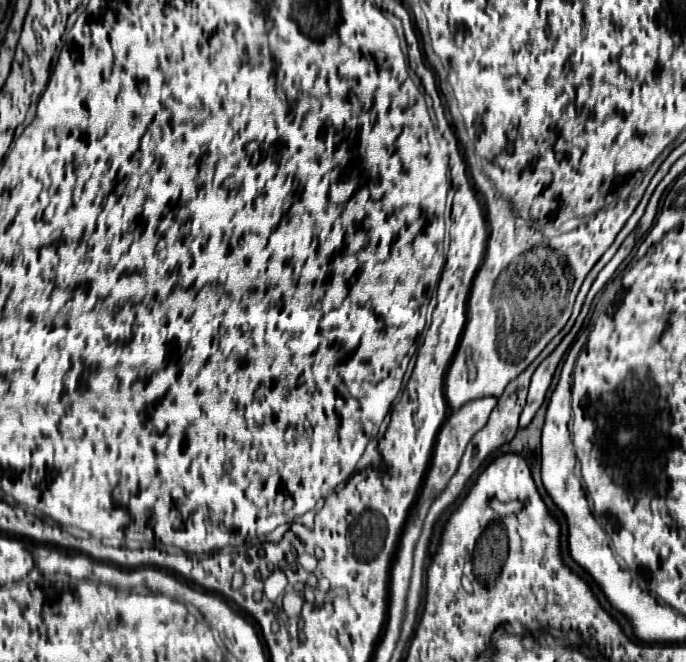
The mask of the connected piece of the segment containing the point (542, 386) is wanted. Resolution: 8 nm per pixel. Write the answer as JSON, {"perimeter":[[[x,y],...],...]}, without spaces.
{"perimeter":[[[572,330],[572,332],[556,346],[556,350],[554,350],[548,358],[544,358],[542,364],[536,368],[536,372],[534,372],[534,376],[532,376],[532,382],[530,382],[528,402],[526,402],[526,408],[524,408],[522,418],[520,418],[520,426],[528,426],[528,424],[532,422],[532,418],[534,418],[536,410],[542,406],[542,402],[544,402],[544,398],[546,398],[546,392],[548,392],[550,384],[552,384],[552,376],[554,376],[554,372],[556,372],[556,368],[558,368],[558,362],[560,362],[560,358],[564,356],[566,348],[572,344],[572,340],[574,340],[576,334],[578,334],[578,332]]]}

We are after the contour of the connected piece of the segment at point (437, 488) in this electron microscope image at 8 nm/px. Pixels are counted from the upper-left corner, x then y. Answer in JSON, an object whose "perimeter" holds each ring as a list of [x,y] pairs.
{"perimeter":[[[486,396],[486,398],[478,398],[478,400],[470,400],[468,404],[464,404],[458,412],[454,412],[444,424],[442,424],[442,430],[438,432],[438,438],[436,438],[436,446],[434,446],[432,460],[430,460],[430,466],[428,466],[428,472],[424,476],[424,482],[422,482],[422,518],[426,514],[426,510],[430,508],[430,504],[434,502],[434,498],[446,488],[448,480],[455,474],[458,464],[460,464],[460,458],[468,446],[468,442],[472,440],[472,436],[484,428],[484,424],[488,422],[488,416],[490,412],[494,410],[498,398],[494,396]]]}

